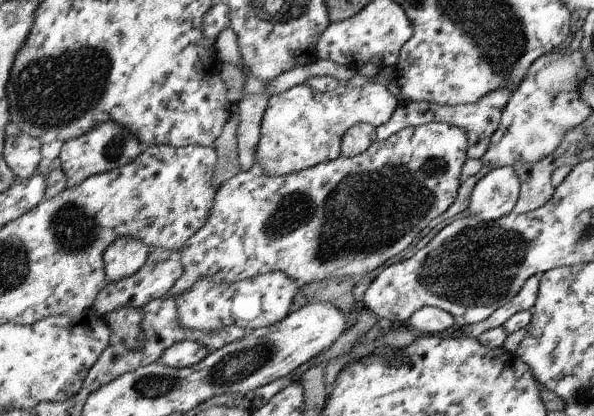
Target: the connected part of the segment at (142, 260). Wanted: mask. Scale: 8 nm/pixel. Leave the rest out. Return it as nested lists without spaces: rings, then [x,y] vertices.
[[[120,237],[106,253],[106,272],[111,282],[138,274],[147,265],[152,247],[141,238]]]

